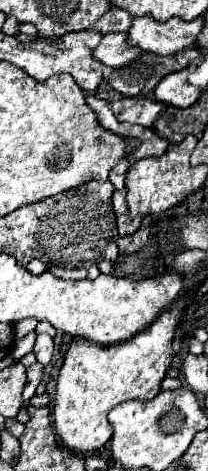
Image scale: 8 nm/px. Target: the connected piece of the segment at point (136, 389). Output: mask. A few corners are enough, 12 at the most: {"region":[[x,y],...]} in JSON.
{"region":[[180,300],[114,346],[76,342],[54,428],[76,454],[112,436],[106,414],[148,402],[172,362]]}

